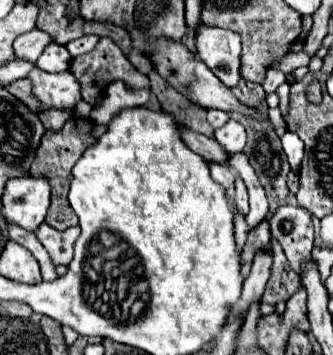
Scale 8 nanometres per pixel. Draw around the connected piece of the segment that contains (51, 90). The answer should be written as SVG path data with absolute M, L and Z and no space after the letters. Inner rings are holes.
M34 66L34 70L28 74L28 78L32 80L32 94L40 102L40 110L36 114L40 114L48 108L74 110L76 104L82 100L80 86L70 70L50 74L50 72L44 72L38 66Z

